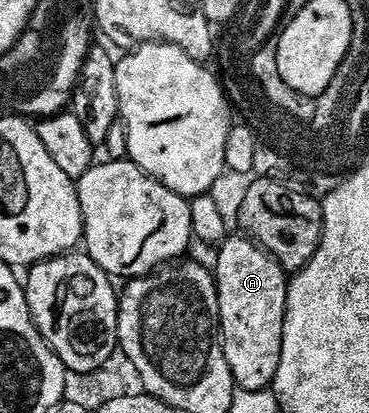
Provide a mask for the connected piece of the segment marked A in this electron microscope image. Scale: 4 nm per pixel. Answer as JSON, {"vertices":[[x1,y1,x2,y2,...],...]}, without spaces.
{"vertices":[[232,234,222,238,216,247,221,347,234,383,243,390,264,390,279,368,287,272,252,238]]}

